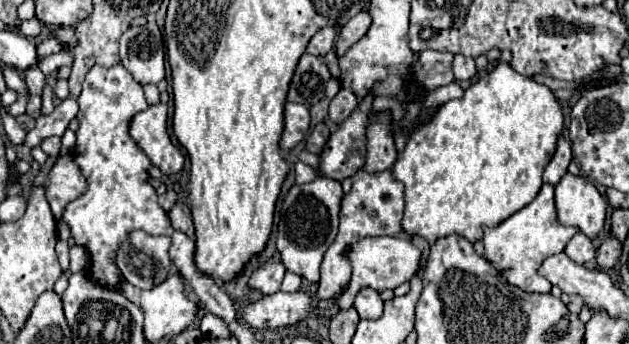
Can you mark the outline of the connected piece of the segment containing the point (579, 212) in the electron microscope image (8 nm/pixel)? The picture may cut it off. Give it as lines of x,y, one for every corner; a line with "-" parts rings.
566,174
556,184
556,212
560,224
570,224
594,240
604,230
606,200
588,178

